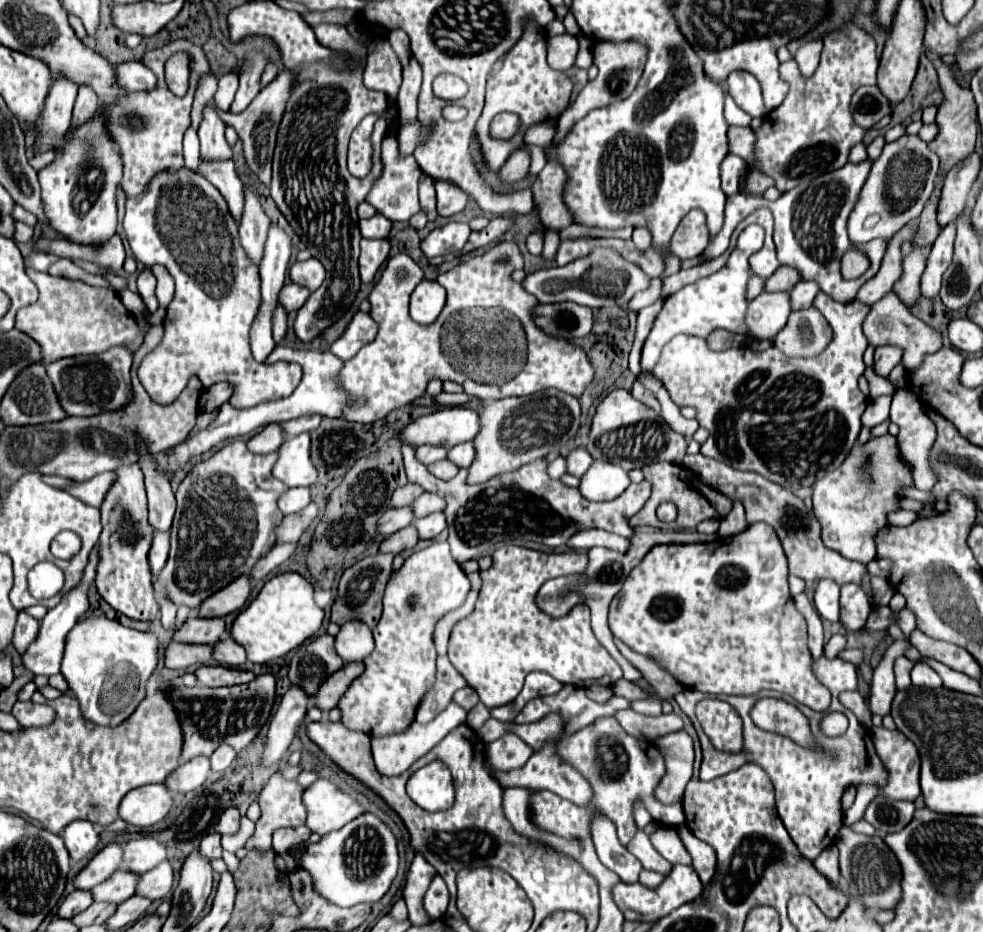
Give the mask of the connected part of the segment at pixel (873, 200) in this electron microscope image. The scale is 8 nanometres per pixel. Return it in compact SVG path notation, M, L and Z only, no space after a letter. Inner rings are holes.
M904 134L898 140L888 142L880 158L872 164L858 206L850 214L848 220L850 242L866 244L874 238L890 240L906 222L918 218L932 194L938 168L940 168L938 156L928 148L928 144L920 136Z

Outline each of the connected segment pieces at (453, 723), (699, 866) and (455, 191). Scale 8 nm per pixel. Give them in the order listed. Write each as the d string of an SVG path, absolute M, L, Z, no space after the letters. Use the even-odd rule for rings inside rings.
M450 704L444 712L440 712L430 724L412 724L406 732L388 736L388 738L374 738L372 740L372 754L374 754L374 762L376 768L384 774L384 776L398 776L402 772L406 772L418 758L422 758L432 746L436 746L450 730L454 730L456 726L464 724L464 708L458 704Z
M680 826L680 840L684 842L686 850L690 852L692 866L698 872L700 880L704 884L708 884L710 878L716 872L716 852L714 852L714 848L710 844L706 844L706 842L698 840L686 826Z
M436 182L436 198L438 198L438 214L440 216L452 216L456 212L462 212L468 200L468 194L460 190L458 186Z

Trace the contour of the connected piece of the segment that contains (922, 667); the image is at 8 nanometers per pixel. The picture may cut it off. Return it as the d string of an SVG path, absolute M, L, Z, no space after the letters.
M918 662L912 670L912 684L914 686L926 686L926 688L938 688L940 676L932 672L932 668L926 662Z

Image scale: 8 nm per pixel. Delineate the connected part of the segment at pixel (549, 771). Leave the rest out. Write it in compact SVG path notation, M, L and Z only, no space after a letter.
M556 742L546 744L542 750L538 750L536 754L530 757L526 762L526 766L522 766L522 770L512 770L512 772L494 772L492 768L486 766L486 770L490 772L490 776L496 776L498 784L504 788L512 788L512 786L522 786L522 788L530 788L530 790L550 790L566 800L572 800L578 806L586 806L592 798L592 790L590 784L570 766L566 766L564 762L560 762L560 758L556 756Z

